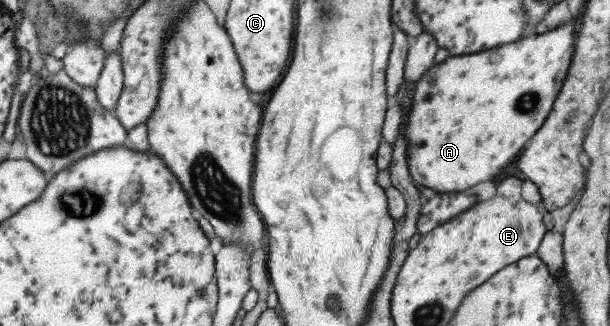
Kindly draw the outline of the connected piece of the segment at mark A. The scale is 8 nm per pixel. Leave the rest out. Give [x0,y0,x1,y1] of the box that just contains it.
[401,22,575,193]

